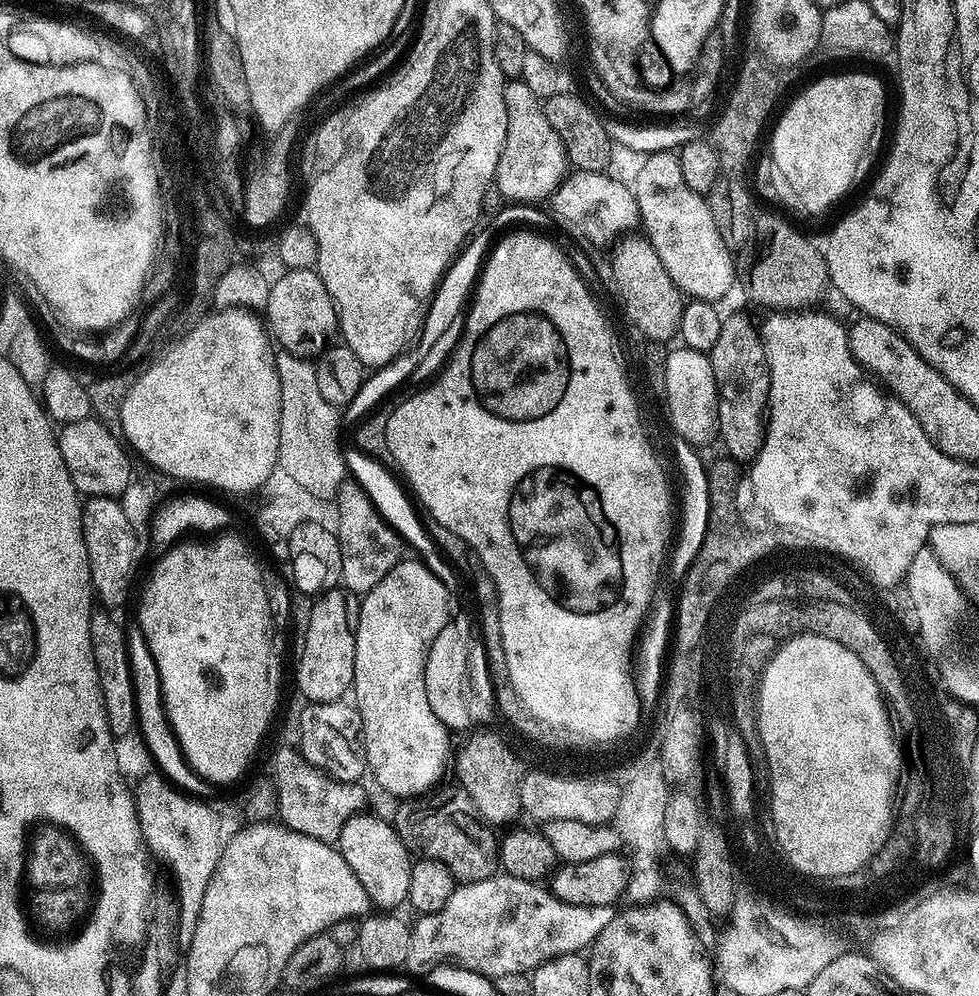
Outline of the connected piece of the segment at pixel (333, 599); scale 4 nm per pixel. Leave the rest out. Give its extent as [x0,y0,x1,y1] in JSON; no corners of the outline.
[296,586,361,704]

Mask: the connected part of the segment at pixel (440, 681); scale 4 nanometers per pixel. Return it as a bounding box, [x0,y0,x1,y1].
[423,613,494,732]

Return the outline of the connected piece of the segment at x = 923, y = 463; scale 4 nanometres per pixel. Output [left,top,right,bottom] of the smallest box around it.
[750,310,950,561]

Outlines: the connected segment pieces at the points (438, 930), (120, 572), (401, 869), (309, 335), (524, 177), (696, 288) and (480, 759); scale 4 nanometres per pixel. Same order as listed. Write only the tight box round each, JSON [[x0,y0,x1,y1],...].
[[405,874,617,980],[82,496,138,610],[338,814,414,910],[266,268,338,358],[494,78,570,206],[631,151,736,302],[454,732,522,825]]

